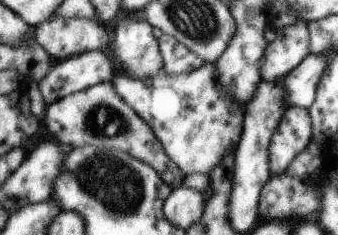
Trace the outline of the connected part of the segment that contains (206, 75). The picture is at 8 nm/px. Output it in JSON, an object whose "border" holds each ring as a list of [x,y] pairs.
{"border":[[[206,62],[198,70],[180,75],[170,75],[162,68],[154,78],[144,80],[130,78],[118,71],[112,84],[114,90],[122,96],[122,100],[130,104],[130,108],[134,108],[134,112],[137,112],[146,124],[150,124],[159,144],[162,144],[169,154],[170,160],[186,175],[188,173],[209,175],[214,168],[218,168],[218,164],[222,164],[222,160],[226,160],[228,154],[235,154],[242,138],[245,111],[242,106],[236,106],[230,94],[218,86],[216,63]]]}

